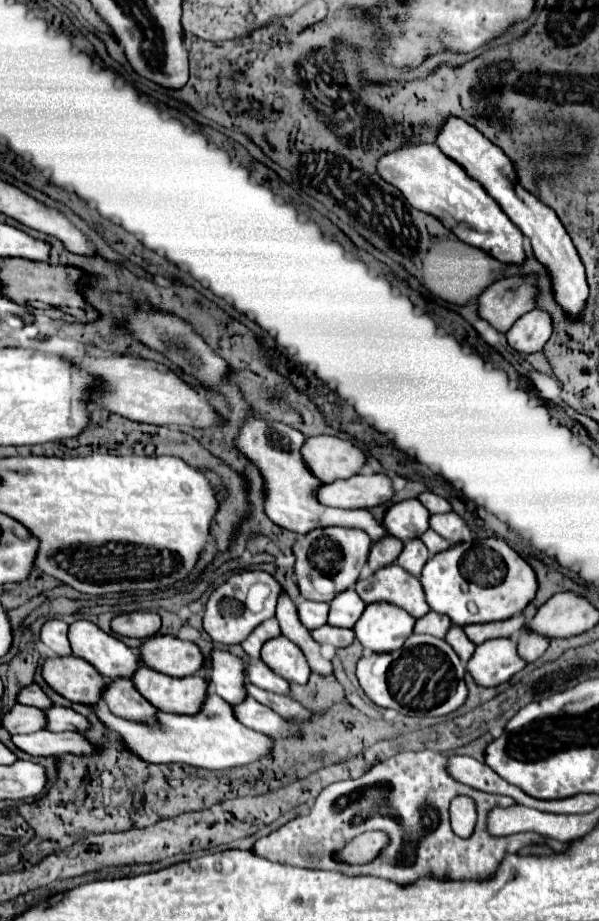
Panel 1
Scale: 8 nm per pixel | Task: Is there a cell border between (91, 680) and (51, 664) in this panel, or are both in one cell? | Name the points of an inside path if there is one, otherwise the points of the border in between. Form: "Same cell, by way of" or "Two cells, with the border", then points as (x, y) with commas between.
Same cell, by way of (71, 675)

